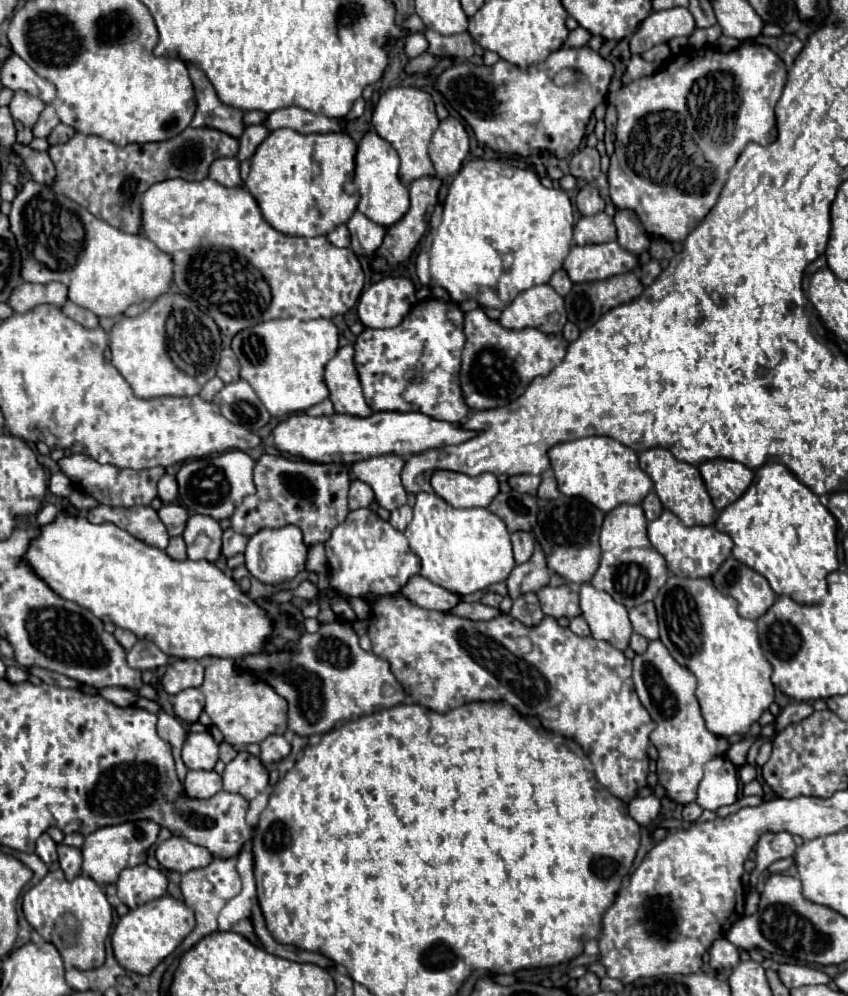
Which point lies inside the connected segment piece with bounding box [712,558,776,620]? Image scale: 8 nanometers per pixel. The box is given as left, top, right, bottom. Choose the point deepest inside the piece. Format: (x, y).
(752, 592)

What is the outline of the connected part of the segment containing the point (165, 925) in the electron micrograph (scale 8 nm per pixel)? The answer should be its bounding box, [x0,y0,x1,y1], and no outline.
[112,896,194,974]

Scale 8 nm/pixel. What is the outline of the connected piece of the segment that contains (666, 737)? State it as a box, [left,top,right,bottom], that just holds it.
[634,640,728,804]

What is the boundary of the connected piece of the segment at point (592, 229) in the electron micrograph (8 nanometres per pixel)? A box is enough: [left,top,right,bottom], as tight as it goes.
[574,212,616,246]

